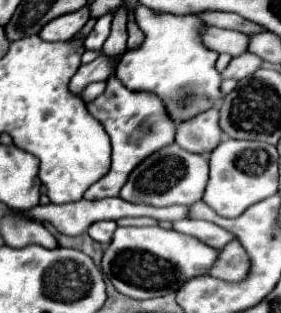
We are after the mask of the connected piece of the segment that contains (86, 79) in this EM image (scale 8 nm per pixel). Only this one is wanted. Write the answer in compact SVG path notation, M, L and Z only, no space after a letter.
M94 59L88 65L80 65L76 75L72 77L68 89L72 95L80 97L82 91L86 89L86 85L96 83L96 81L106 81L108 79L108 59Z

